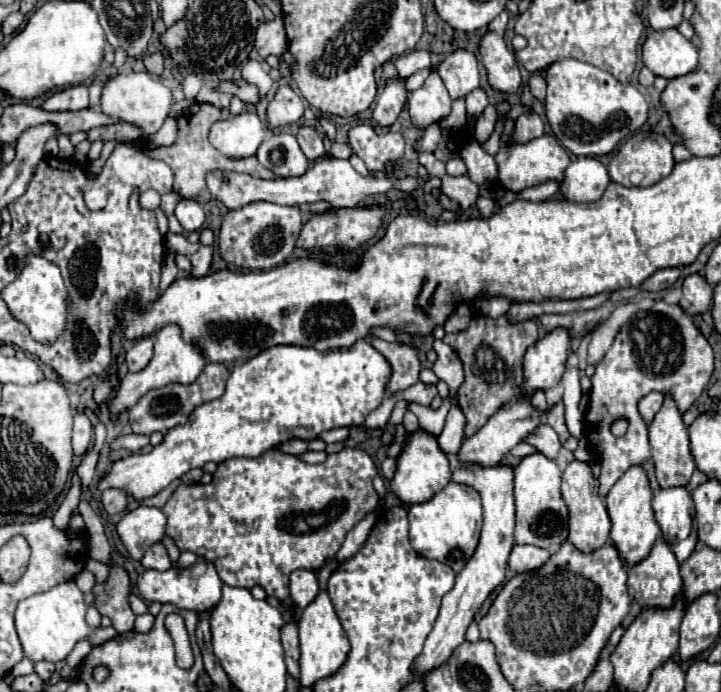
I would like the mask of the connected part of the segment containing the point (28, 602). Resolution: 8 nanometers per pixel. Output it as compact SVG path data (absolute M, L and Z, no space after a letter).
M72 580L22 600L16 608L16 632L22 642L24 656L30 658L32 662L40 662L40 660L60 662L70 654L74 644L82 638L90 638L92 646L100 646L116 636L116 630L112 626L92 630L86 624L84 614L86 614L86 606L84 606L82 592L76 588Z

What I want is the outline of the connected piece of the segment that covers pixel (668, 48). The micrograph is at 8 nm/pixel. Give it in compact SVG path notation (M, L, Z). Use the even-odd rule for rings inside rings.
M676 28L654 30L642 44L642 62L656 76L678 78L696 68L698 50Z

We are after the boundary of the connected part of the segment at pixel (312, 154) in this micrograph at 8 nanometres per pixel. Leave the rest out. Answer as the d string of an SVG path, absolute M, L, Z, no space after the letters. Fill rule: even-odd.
M302 126L300 132L296 135L298 144L302 148L302 152L306 154L306 158L310 162L314 162L316 158L322 158L324 156L324 142L322 142L322 136L310 128L310 126Z

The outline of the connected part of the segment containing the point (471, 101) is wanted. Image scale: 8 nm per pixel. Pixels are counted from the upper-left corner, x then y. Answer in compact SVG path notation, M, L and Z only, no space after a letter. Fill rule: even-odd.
M476 88L476 90L472 90L466 96L466 114L470 118L478 118L484 112L486 106L488 106L488 98L486 98L486 92L484 90Z

